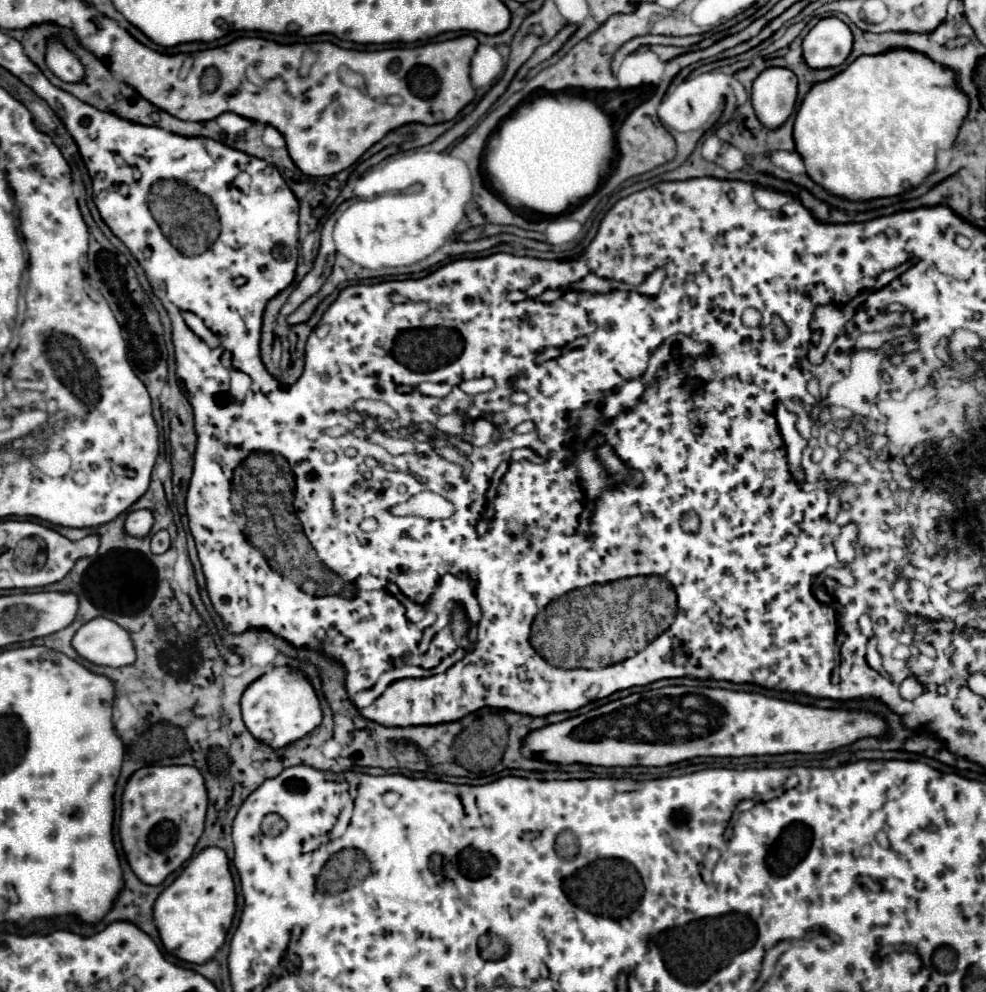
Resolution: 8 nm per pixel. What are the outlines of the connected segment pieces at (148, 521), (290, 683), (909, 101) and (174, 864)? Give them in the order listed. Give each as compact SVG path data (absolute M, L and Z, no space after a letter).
M142 509L142 511L130 513L124 527L126 527L126 533L132 535L132 537L146 537L150 533L152 525L154 525L152 513L146 511L146 509Z
M274 667L244 691L242 717L254 739L272 749L280 749L314 731L322 723L322 709L312 685L300 671Z
M908 49L886 51L884 55L862 55L854 63L850 63L846 71L838 73L836 77L832 77L828 81L816 83L808 91L808 95L804 97L804 101L796 113L796 121L794 121L796 153L800 153L800 157L806 165L806 175L814 183L818 183L822 189L826 189L830 195L836 195L836 197L842 197L848 201L870 201L870 199L878 199L878 197L894 197L894 195L900 195L904 191L918 187L936 169L936 153L952 147L966 113L968 113L968 97L960 91L960 87L956 83L956 75L950 69L930 61L926 55L920 55L920 53L908 51Z
M150 765L138 769L122 793L120 839L130 869L146 885L160 885L194 851L204 831L208 795L196 767Z

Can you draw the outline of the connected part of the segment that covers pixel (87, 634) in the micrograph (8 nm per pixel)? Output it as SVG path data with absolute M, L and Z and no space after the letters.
M104 617L84 623L72 637L72 647L82 659L94 665L124 667L136 659L130 633Z

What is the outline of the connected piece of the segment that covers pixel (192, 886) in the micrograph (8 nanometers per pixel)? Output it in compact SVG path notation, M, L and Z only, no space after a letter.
M220 847L200 851L184 871L158 895L154 923L168 953L188 963L210 961L226 939L236 911L236 891L228 869L228 857Z

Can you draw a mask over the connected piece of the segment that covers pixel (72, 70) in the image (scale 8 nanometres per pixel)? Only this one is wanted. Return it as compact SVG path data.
M50 41L46 51L46 65L48 69L64 79L64 81L82 81L84 79L84 67L80 59L68 51L60 41Z

